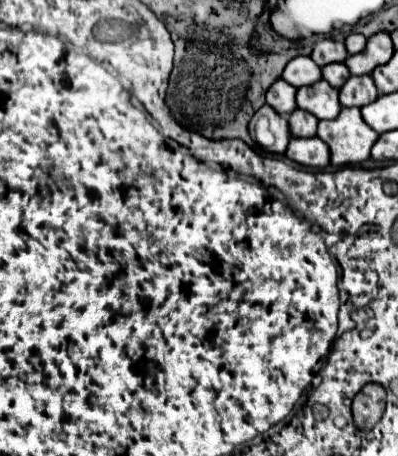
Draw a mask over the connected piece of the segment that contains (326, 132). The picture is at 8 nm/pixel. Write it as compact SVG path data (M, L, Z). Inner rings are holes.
M344 107L336 119L318 123L318 137L330 147L332 165L342 167L366 161L378 133L366 125L358 107Z

